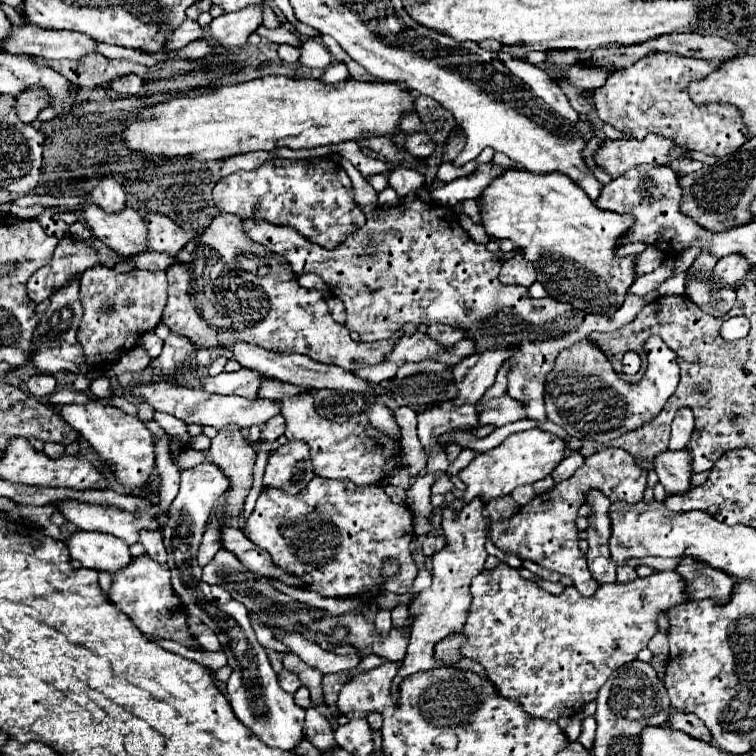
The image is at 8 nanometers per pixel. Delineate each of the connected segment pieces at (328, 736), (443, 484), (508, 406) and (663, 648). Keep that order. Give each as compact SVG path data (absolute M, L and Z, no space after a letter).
M308 708L306 724L304 724L304 736L324 754L328 754L332 748L336 748L334 730L330 726L330 720L326 718L324 712L320 712L316 708Z
M444 474L439 479L435 480L431 487L432 494L445 494L451 491L454 487L454 484L450 478Z
M508 394L500 398L492 398L486 404L476 404L476 408L480 416L480 426L486 426L486 424L504 426L526 418L526 406L522 406L522 402L516 402Z
M657 632L649 641L647 648L652 653L669 653L668 637L666 633Z

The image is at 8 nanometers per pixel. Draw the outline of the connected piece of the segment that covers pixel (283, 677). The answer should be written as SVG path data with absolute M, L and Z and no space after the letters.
M282 670L280 674L278 674L278 682L280 682L280 686L286 690L286 692L290 692L290 694L294 694L302 684L300 684L300 678L294 674L294 672L290 672L290 670Z

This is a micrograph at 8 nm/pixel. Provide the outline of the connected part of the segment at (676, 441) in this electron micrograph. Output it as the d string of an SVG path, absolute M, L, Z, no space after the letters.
M680 408L671 425L669 450L680 450L688 444L694 430L694 412L690 408Z

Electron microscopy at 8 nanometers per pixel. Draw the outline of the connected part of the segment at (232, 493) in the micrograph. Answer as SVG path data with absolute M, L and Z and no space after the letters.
M226 426L218 432L216 438L212 438L212 446L208 448L208 458L226 474L226 478L230 480L230 488L224 494L224 504L220 506L220 512L224 514L226 520L238 518L244 506L244 500L252 488L252 468L256 462L256 452L254 448L242 438L242 432L238 426Z

